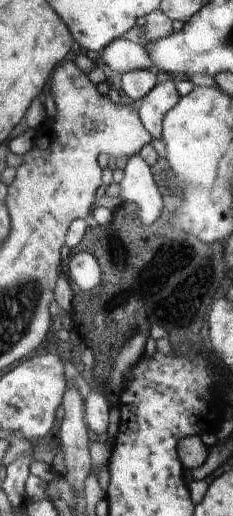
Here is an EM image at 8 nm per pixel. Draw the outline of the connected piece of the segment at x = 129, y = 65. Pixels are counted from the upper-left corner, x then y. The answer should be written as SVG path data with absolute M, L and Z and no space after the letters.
M124 38L114 39L107 44L102 52L102 58L112 70L120 73L133 71L136 69L154 69L153 63L145 53L143 46Z

